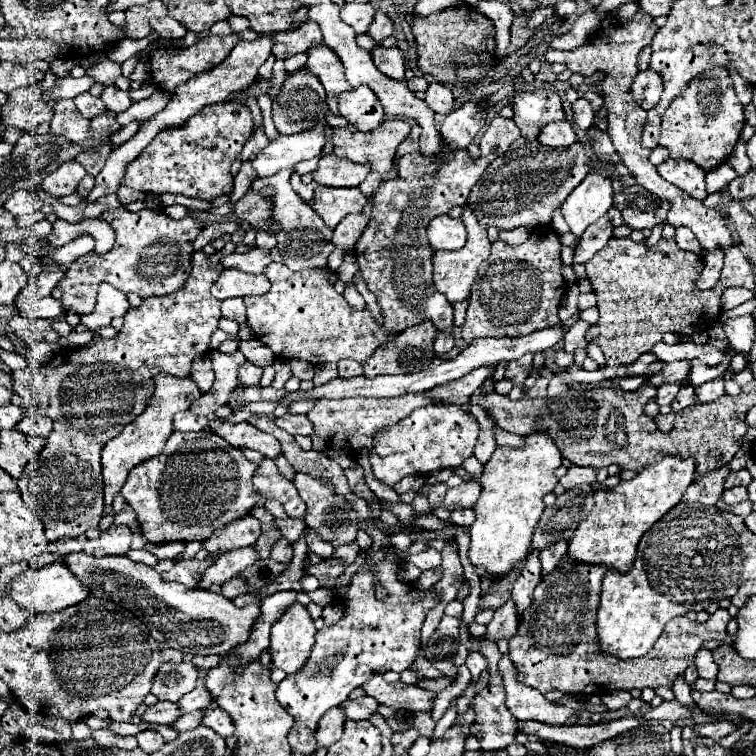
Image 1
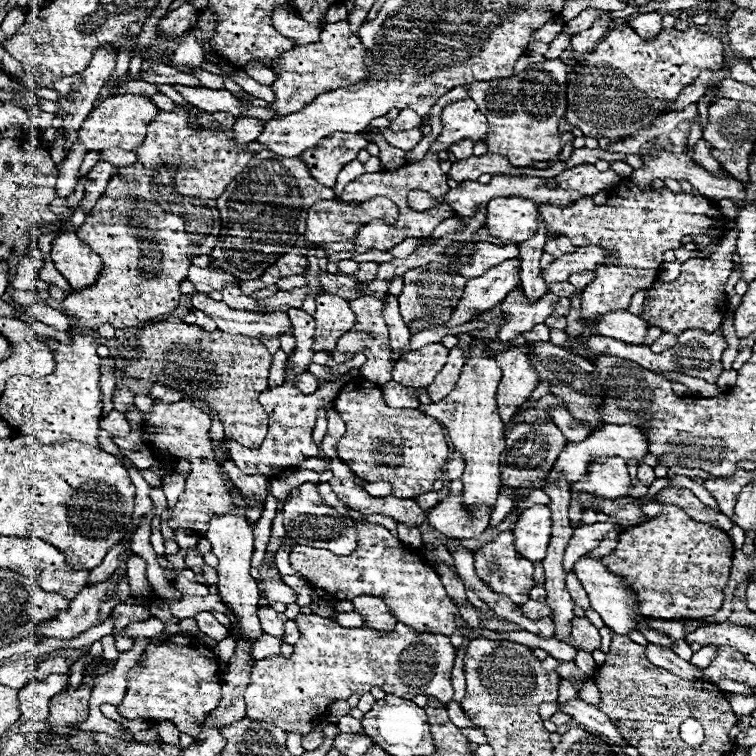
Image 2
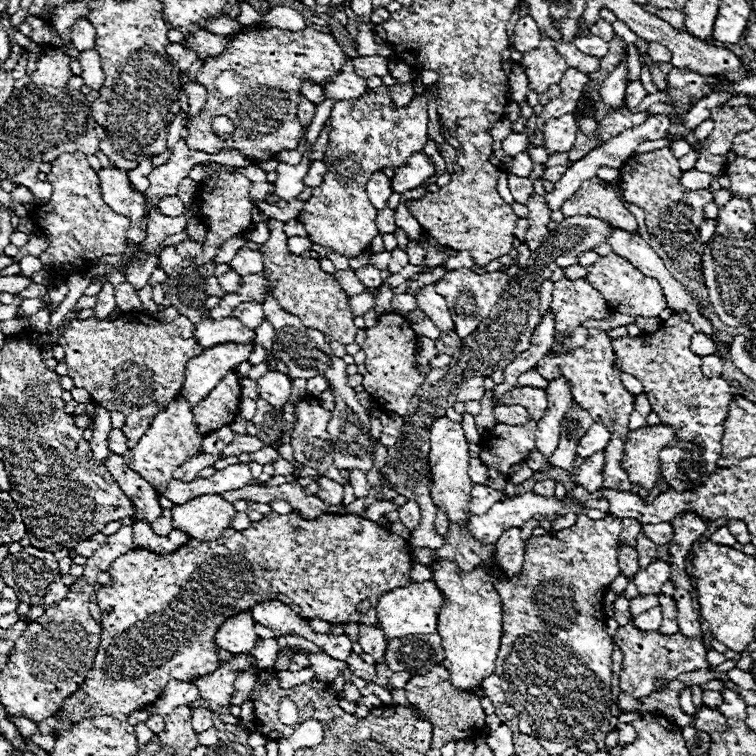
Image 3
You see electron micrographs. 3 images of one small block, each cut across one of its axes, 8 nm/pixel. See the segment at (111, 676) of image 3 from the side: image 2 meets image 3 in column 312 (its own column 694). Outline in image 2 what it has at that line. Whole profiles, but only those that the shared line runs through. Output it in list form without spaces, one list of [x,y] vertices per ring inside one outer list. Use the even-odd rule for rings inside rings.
[[[668,504],[652,520],[622,532],[618,546],[602,558],[602,564],[636,594],[636,610],[642,616],[688,620],[720,610],[732,556],[734,544],[724,530],[696,522],[682,508]],[[632,536],[638,544],[632,544]]]

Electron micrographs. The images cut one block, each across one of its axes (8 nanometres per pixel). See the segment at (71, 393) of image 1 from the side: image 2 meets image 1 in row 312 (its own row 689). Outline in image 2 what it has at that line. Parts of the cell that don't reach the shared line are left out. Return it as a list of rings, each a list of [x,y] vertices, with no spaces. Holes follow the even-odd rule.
[[[168,636],[160,644],[148,644],[144,650],[144,658],[138,660],[138,664],[128,670],[128,686],[126,696],[122,704],[118,706],[118,714],[126,720],[142,720],[142,722],[172,722],[180,728],[180,732],[192,734],[198,738],[202,732],[200,726],[196,726],[196,720],[202,720],[208,712],[212,712],[220,704],[220,670],[218,660],[212,650],[204,648],[197,639],[184,636]]]

